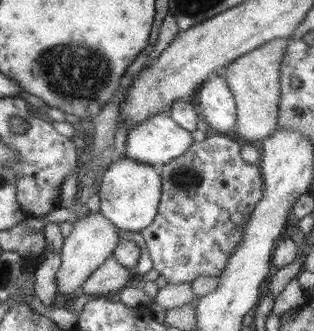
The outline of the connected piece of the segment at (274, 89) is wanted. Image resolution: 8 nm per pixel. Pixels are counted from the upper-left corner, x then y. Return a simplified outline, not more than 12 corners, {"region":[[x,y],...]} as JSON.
{"region":[[288,40],[225,67],[235,131],[258,144],[278,129]]}

